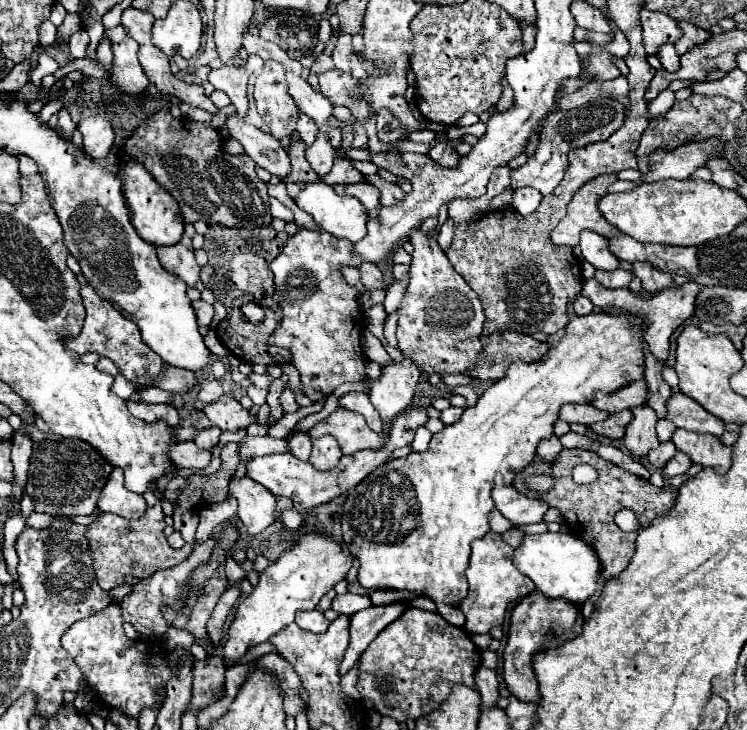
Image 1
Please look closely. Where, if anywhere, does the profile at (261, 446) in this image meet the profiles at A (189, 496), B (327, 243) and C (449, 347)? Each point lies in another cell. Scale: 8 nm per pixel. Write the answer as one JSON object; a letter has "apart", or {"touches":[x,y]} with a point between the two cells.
{"A":{"touches":[237,450]},"B":"apart","C":"apart"}

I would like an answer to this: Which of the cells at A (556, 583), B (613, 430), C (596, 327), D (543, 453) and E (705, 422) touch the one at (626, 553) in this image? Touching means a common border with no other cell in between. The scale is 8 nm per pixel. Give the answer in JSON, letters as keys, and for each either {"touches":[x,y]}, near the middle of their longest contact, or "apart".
{"A":{"touches":[590,546]},"B":"apart","C":{"touches":[527,466]},"D":{"touches":[549,461]},"E":"apart"}

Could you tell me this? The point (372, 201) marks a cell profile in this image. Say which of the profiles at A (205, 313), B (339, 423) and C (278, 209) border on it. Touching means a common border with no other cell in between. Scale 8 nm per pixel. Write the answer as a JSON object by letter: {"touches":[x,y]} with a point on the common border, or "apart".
{"A":"apart","B":"apart","C":"apart"}

